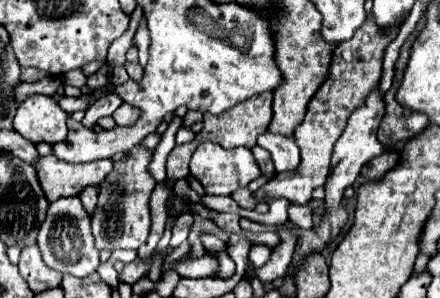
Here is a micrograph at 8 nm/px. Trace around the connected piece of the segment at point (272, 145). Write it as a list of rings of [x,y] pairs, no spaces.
[[[264,132],[258,138],[258,146],[270,152],[276,172],[294,172],[300,164],[300,150],[294,138],[280,138],[280,134]]]

